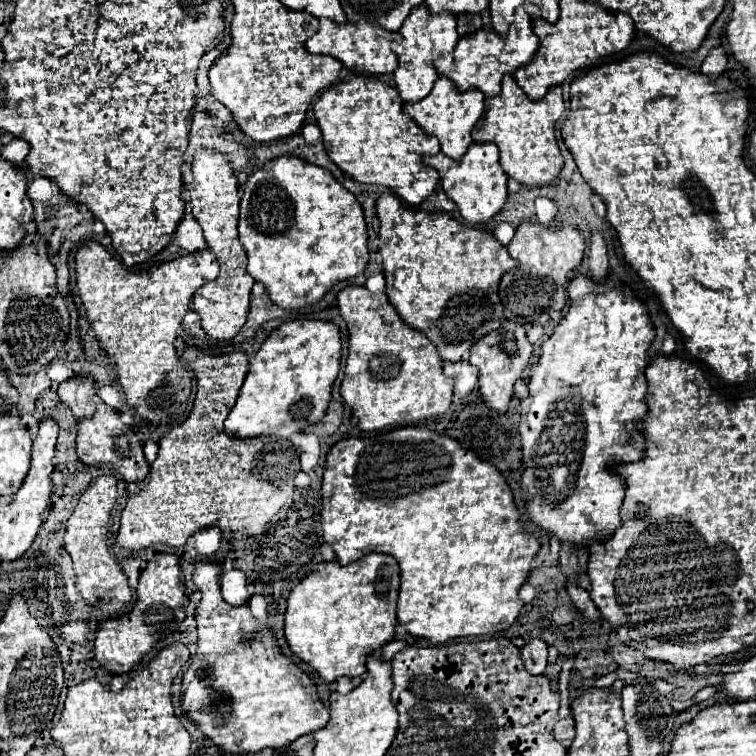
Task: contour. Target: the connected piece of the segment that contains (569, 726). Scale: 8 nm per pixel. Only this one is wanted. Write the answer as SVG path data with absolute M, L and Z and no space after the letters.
M566 717L566 719L560 719L554 727L554 737L556 741L560 741L566 749L572 745L572 739L574 739L574 717Z

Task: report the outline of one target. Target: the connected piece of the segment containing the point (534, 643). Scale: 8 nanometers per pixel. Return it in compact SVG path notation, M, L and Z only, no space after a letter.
M530 639L522 649L522 661L532 675L542 675L546 669L548 645L544 639Z

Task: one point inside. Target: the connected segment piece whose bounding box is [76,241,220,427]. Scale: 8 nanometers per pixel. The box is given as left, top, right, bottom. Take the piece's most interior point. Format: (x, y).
(136, 316)

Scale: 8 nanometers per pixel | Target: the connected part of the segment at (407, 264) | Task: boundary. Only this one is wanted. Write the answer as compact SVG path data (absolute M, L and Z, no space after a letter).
M382 193L376 201L376 215L380 219L380 255L386 275L386 295L394 309L410 327L422 331L440 351L444 361L460 361L468 355L474 341L498 329L504 319L504 309L498 297L498 283L502 275L516 269L518 261L510 257L508 249L484 229L468 227L446 211L416 211L404 205L396 195Z

